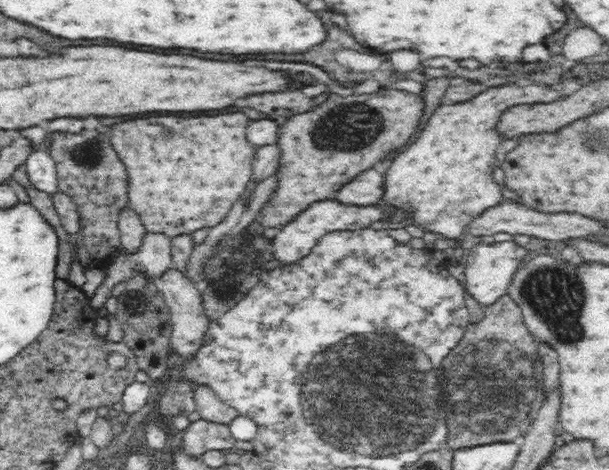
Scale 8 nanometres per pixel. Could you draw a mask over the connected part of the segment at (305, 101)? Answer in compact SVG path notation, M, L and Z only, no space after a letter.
M266 92L266 94L252 94L242 98L244 106L256 110L256 112L264 112L270 114L272 119L278 116L290 118L306 110L310 110L314 104L310 104L310 98L304 96L302 92Z

